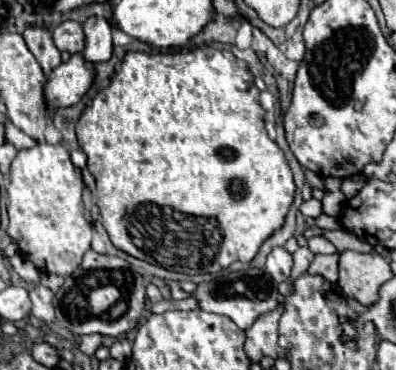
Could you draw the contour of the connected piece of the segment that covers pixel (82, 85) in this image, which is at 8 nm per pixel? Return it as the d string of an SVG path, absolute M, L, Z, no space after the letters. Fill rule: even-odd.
M72 55L70 61L60 63L48 77L44 87L44 97L48 109L56 111L60 107L76 105L82 95L90 89L94 79L92 65L88 67L82 55Z

